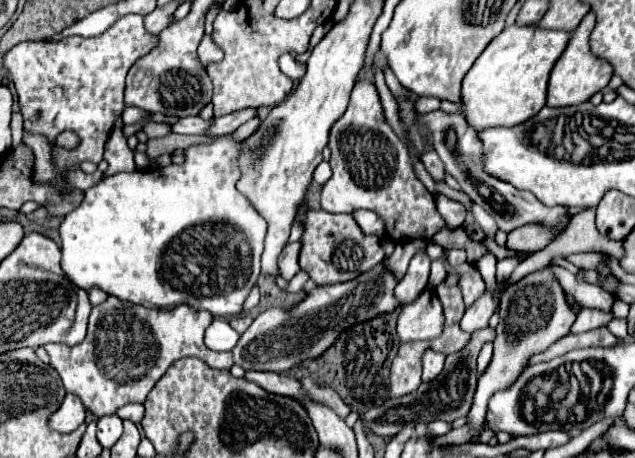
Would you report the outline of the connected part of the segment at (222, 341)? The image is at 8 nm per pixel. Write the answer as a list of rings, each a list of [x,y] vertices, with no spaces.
[[[213,318],[205,330],[205,344],[211,350],[233,350],[239,334],[229,326],[225,318]]]

